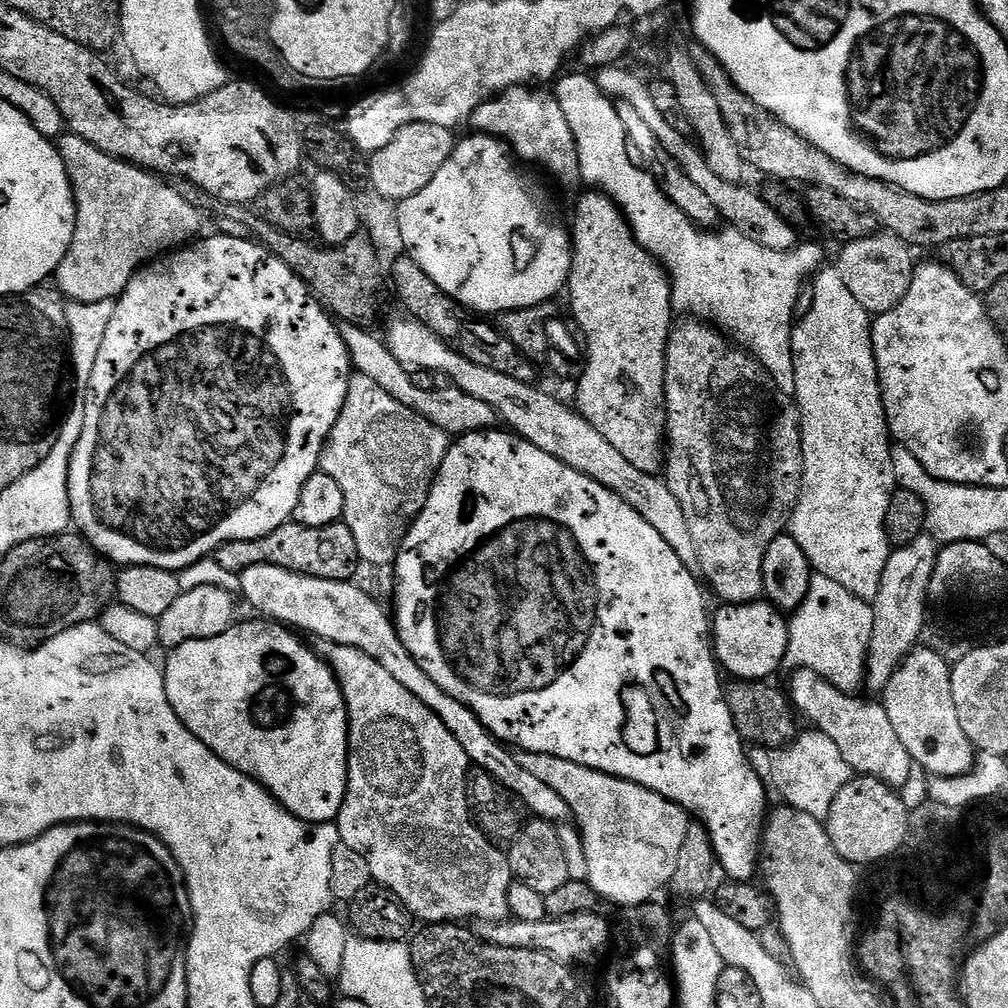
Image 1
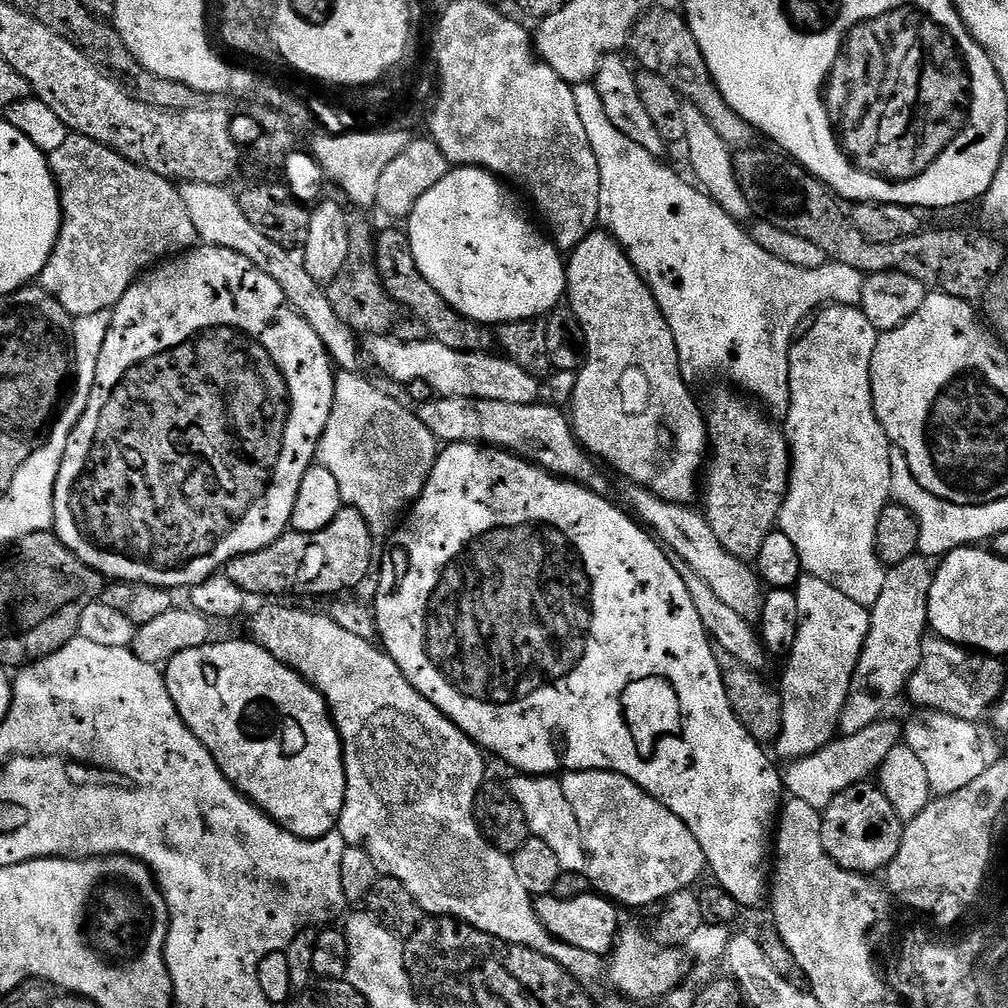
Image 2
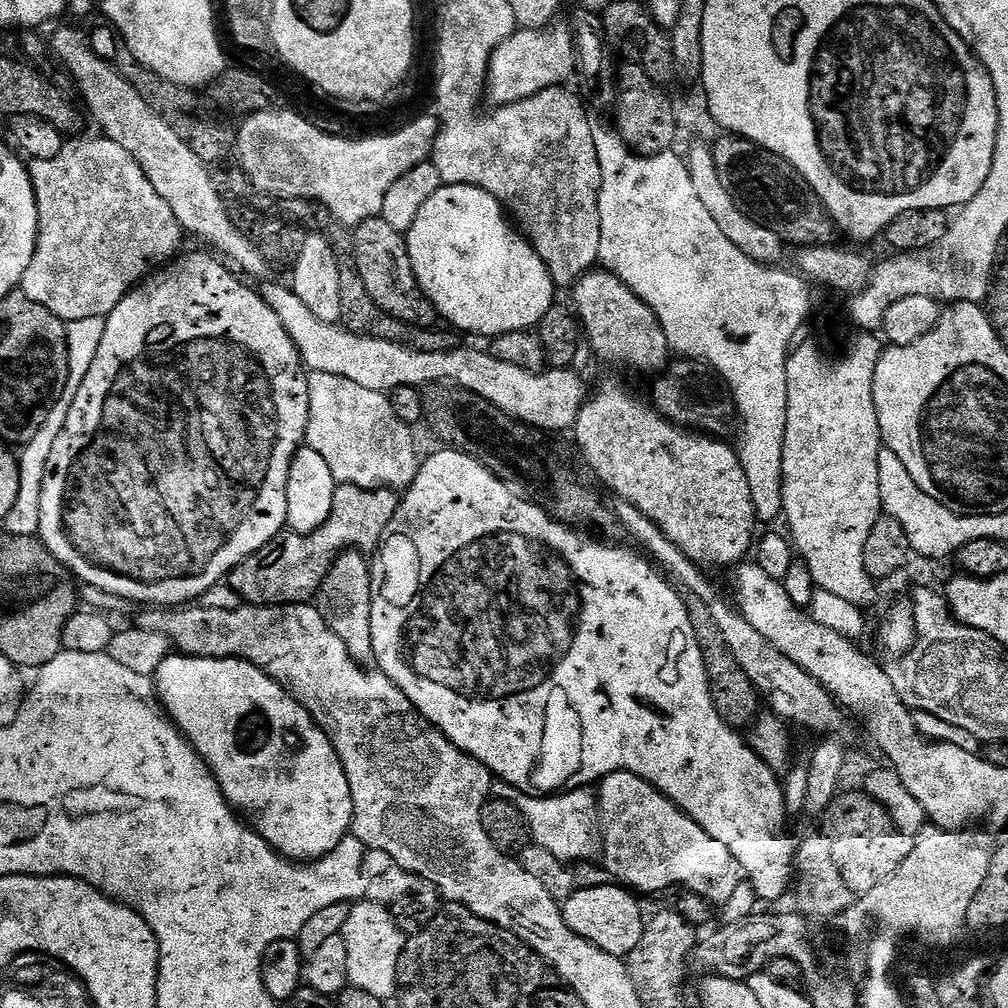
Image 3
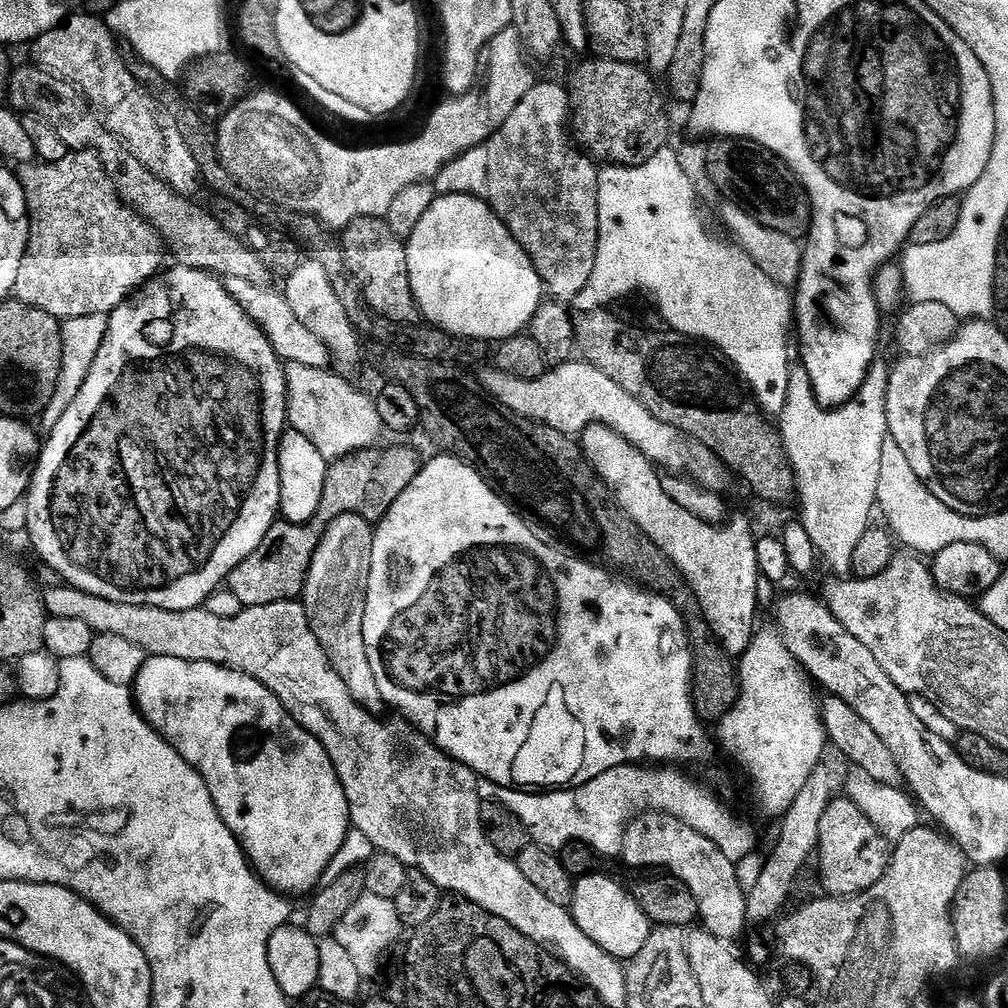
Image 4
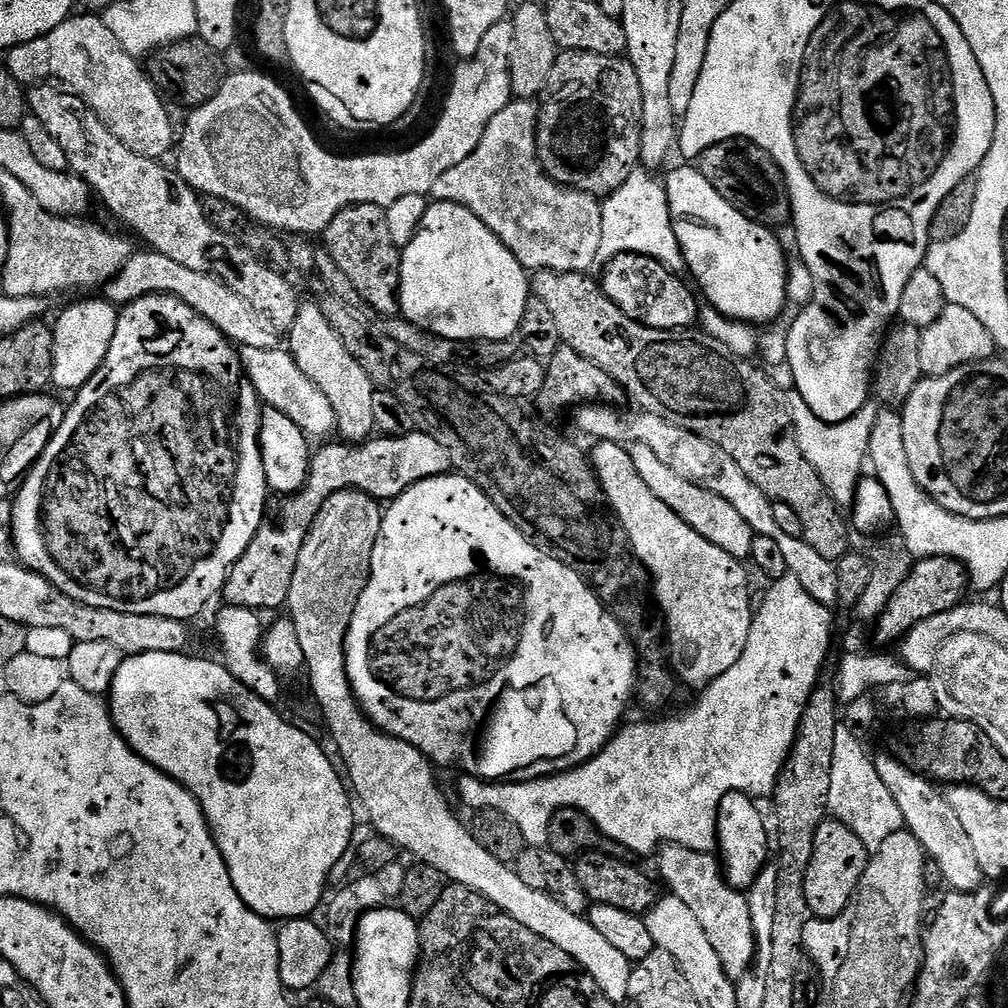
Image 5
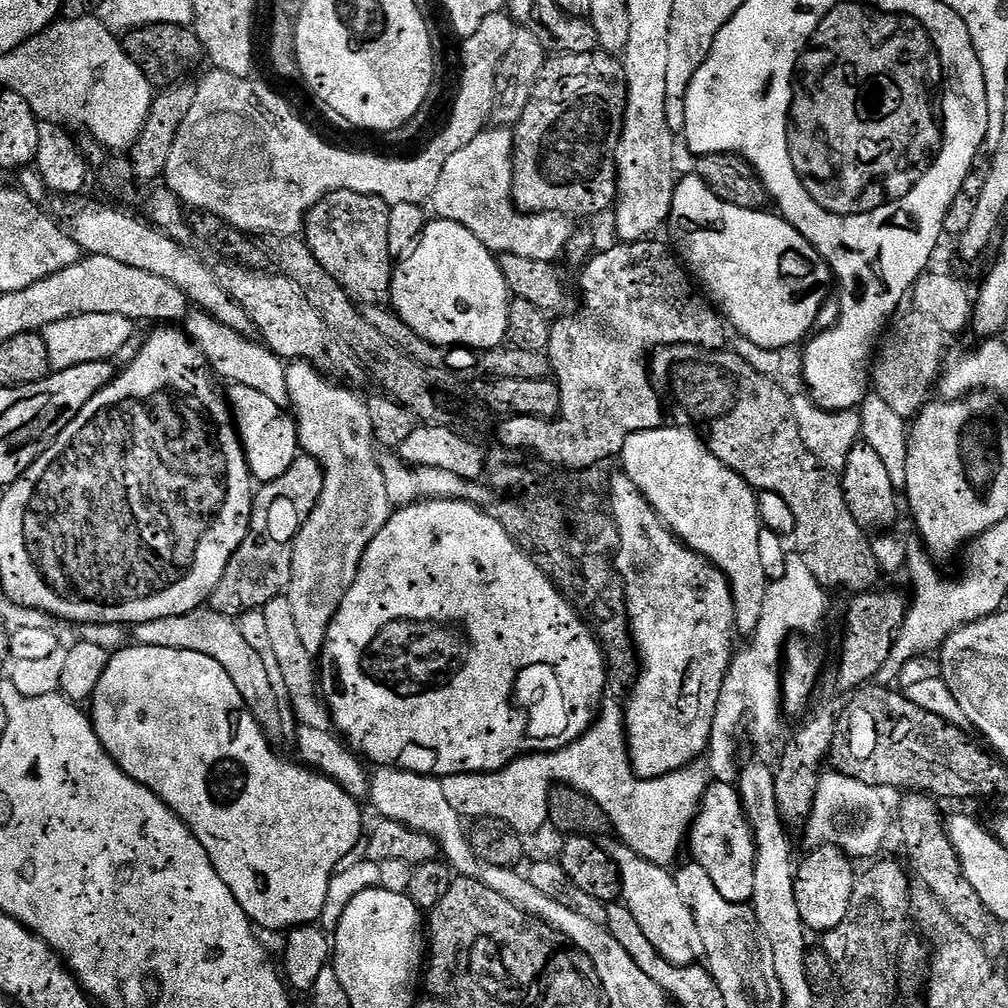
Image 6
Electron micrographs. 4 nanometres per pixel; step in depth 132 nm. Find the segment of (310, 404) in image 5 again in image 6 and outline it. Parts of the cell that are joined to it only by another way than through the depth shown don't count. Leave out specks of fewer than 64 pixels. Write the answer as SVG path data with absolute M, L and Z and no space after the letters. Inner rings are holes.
M203 310L189 311L182 328L196 343L196 349L207 358L213 373L221 381L228 380L229 385L250 386L254 390L266 394L266 398L278 402L281 406L288 404L285 361L275 356L263 343L255 344L254 341L248 340L252 338L245 333L230 330L230 326L218 322Z

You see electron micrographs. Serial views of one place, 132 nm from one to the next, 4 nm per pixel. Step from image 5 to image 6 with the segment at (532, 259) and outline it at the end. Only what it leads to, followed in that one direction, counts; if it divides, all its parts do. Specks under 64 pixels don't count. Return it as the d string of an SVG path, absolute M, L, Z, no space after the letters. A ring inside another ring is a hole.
M495 126L481 130L465 148L458 150L458 154L450 154L446 166L442 166L442 178L438 178L438 186L434 186L434 194L430 201L431 211L439 219L458 222L458 226L466 226L466 230L470 230L470 234L474 234L474 238L478 238L478 242L486 245L493 254L518 254L521 258L559 261L559 256L561 259L567 253L568 243L574 231L573 221L558 212L529 214L520 211L512 200L515 169L513 133L507 128Z

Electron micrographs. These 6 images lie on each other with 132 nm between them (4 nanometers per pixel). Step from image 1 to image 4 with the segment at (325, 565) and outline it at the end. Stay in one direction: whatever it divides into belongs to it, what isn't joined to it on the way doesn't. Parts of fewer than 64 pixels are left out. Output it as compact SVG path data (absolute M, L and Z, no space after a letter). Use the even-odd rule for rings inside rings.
M388 448L385 452L376 452L380 450L365 450L354 452L350 456L343 457L329 467L326 474L326 486L322 494L320 508L316 512L316 520L327 522L336 516L342 514L358 514L363 520L369 522L379 522L382 517L394 506L396 499L414 482L414 478L419 474L422 467L422 459L412 448ZM277 522L270 526L266 538L229 574L226 581L227 591L233 592L244 607L270 606L274 602L295 600L303 593L304 579L308 577L308 567L312 561L312 553L318 543L317 525L290 524Z

